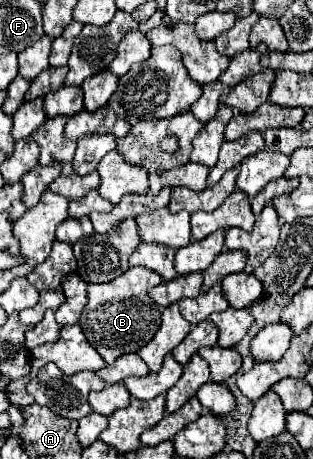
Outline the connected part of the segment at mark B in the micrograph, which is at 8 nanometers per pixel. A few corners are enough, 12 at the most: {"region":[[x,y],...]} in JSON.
{"region":[[129,268],[89,286],[79,324],[113,364],[161,324],[149,288],[161,276]]}

